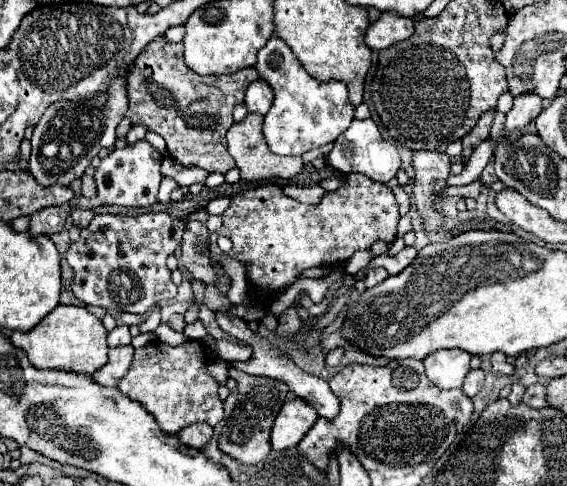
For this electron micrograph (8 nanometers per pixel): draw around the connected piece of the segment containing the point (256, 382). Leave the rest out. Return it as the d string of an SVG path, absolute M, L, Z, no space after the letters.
M229 368L229 376L237 382L237 404L219 436L219 448L243 464L257 464L271 452L271 426L279 408L285 404L289 390L281 380L251 376L235 368Z

